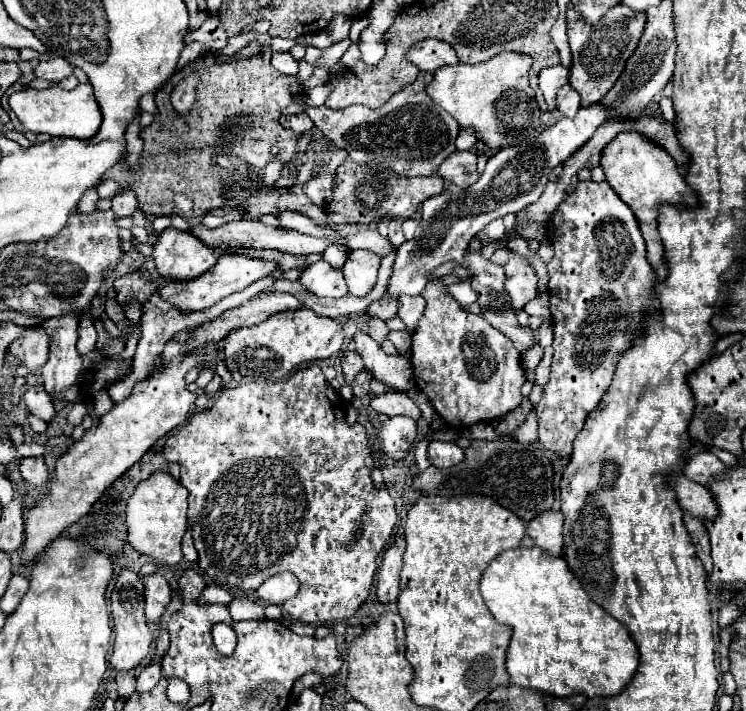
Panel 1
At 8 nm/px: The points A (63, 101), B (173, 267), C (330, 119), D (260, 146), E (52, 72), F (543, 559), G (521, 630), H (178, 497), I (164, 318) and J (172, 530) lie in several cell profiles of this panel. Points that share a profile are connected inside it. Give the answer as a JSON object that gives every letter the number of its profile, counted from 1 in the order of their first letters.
{"A":1,"B":2,"C":3,"D":4,"E":5,"F":6,"G":6,"H":7,"I":8,"J":7}

